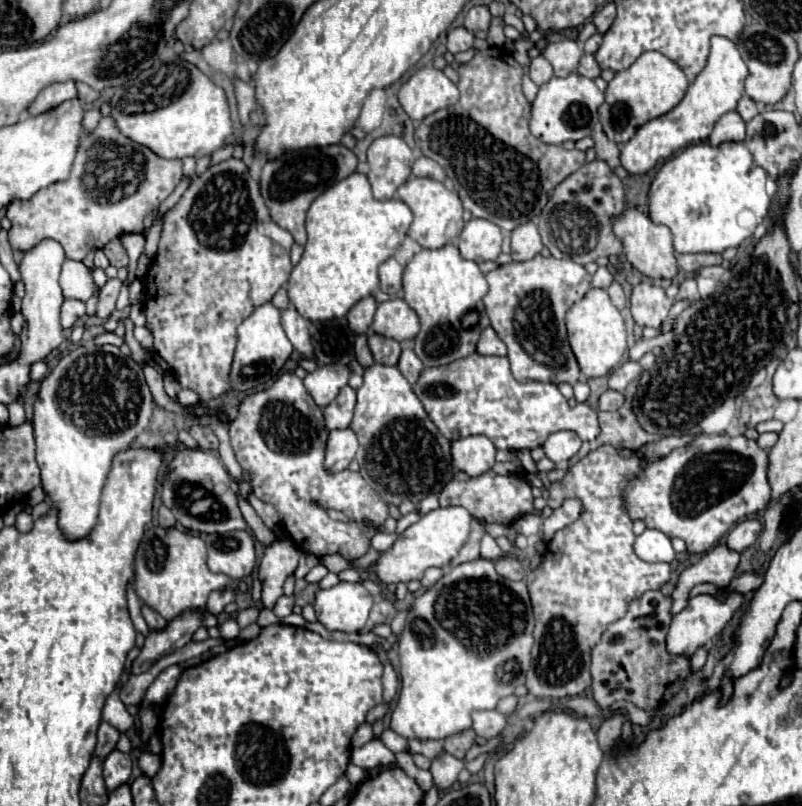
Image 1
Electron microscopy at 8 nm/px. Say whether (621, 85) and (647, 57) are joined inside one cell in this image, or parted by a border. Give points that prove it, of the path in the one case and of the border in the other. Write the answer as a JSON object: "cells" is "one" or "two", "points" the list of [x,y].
{"cells":"one","points":[[626,76]]}

